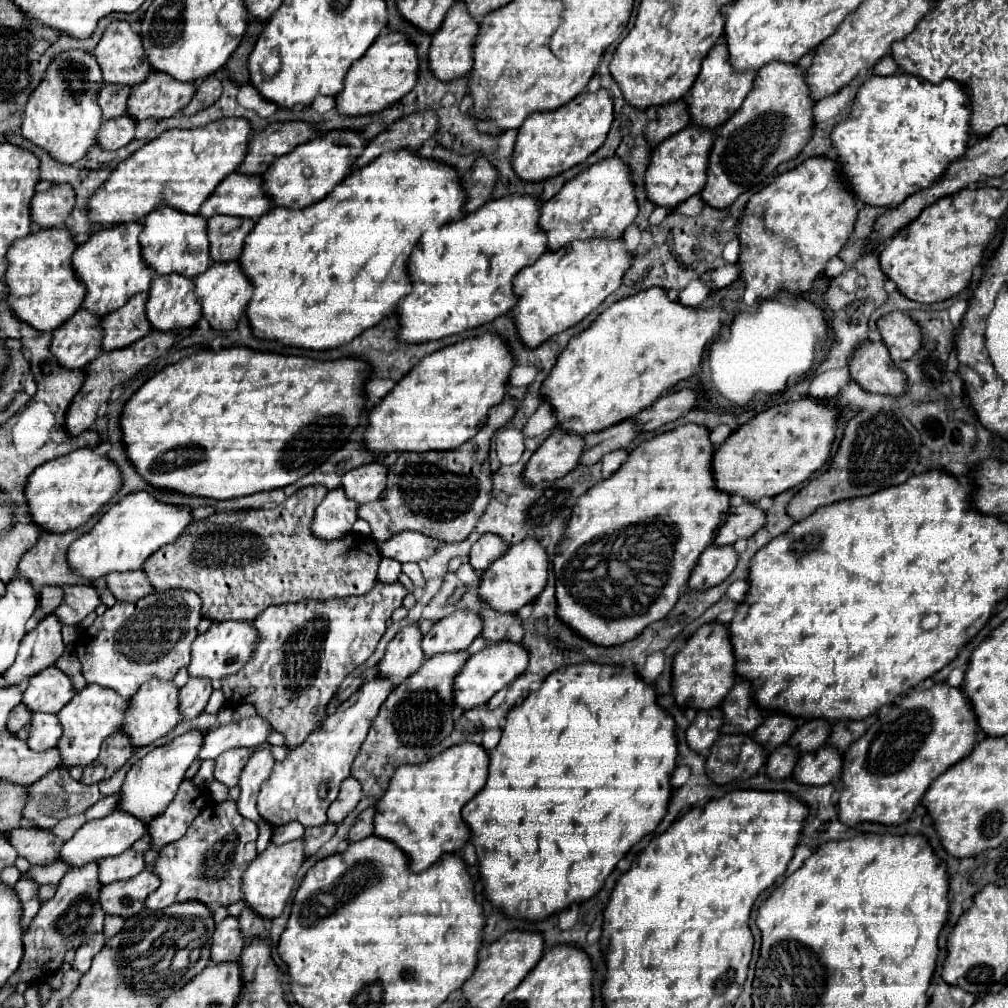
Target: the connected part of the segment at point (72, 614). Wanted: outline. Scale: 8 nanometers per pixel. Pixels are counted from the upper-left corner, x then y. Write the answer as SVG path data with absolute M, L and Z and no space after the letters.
M76 584L66 588L64 600L54 614L62 624L78 624L86 618L86 614L94 612L98 606L100 606L100 598L96 590L92 586Z

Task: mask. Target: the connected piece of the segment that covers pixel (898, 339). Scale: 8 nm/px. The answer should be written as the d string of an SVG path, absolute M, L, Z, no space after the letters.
M888 312L876 322L894 364L912 358L922 342L918 324L906 312Z

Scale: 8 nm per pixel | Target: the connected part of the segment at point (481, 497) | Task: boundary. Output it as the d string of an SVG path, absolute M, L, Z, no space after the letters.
M488 450L402 454L388 466L388 484L382 496L370 504L362 504L358 518L370 524L372 538L378 544L404 530L416 530L446 544L466 540L490 500L492 486L488 468Z

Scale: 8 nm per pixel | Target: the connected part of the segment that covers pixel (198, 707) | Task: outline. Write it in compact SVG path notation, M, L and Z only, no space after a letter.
M190 678L186 686L180 688L180 694L178 694L178 710L184 716L184 720L194 720L208 704L210 694L212 694L210 680Z

